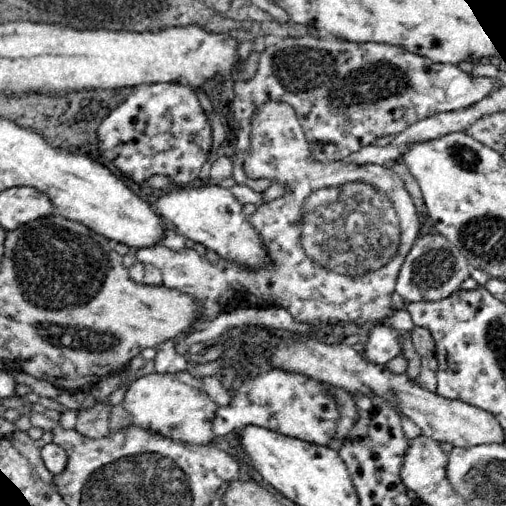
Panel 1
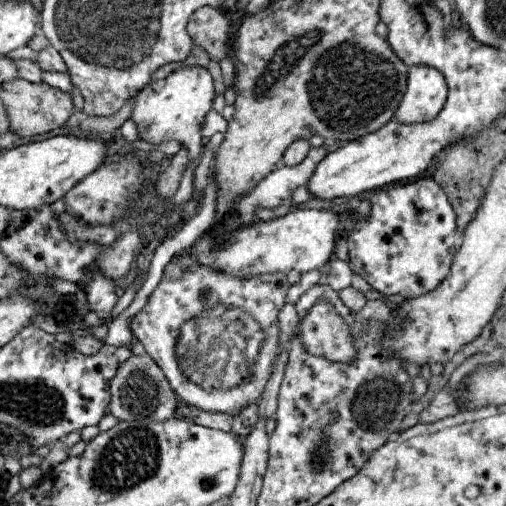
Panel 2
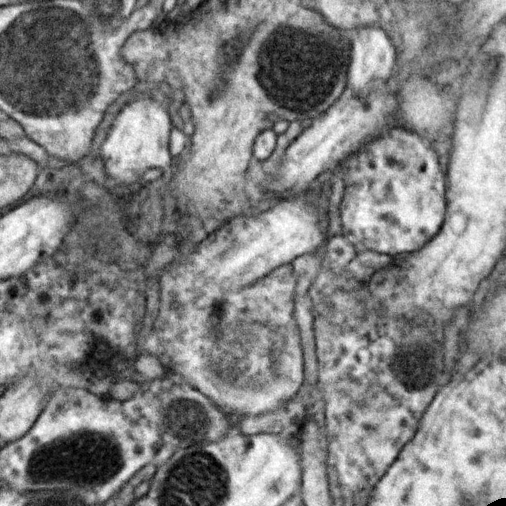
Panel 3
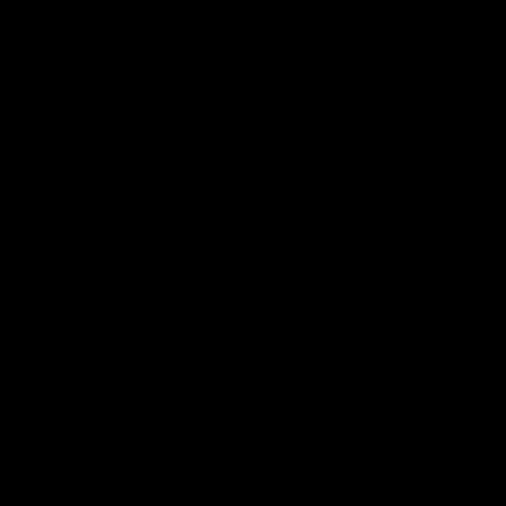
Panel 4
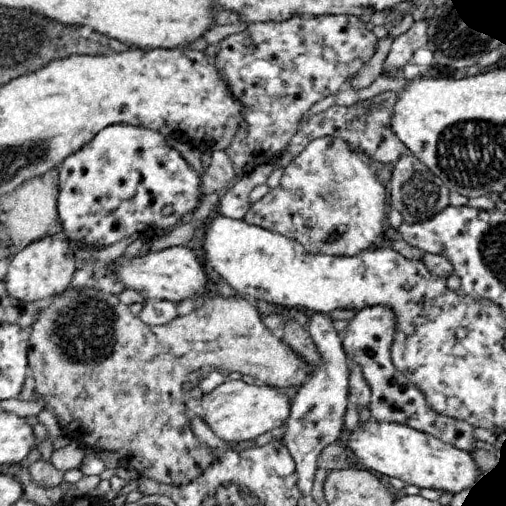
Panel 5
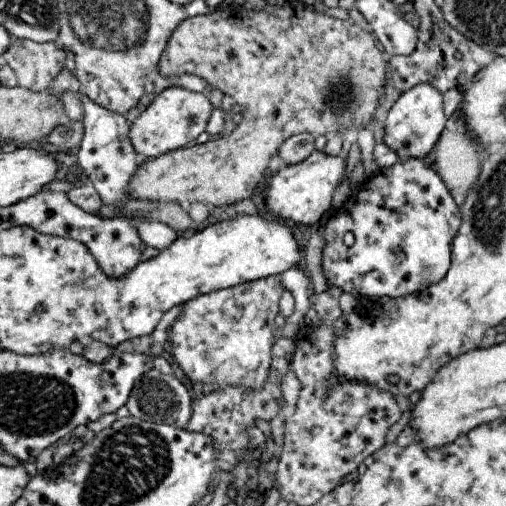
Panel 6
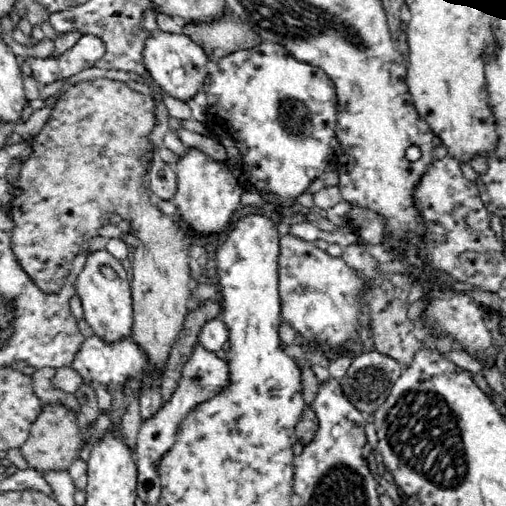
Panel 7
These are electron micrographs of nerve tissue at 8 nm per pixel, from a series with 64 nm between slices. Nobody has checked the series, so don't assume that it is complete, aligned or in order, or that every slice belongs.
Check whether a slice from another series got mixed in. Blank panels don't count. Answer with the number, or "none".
none

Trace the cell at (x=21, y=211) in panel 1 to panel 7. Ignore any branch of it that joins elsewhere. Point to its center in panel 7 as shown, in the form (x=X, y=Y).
(x=177, y=63)

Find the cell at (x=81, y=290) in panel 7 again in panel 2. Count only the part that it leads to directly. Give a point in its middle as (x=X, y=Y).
(x=172, y=110)

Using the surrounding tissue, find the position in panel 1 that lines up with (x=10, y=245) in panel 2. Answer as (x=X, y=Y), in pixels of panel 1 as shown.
(x=385, y=457)

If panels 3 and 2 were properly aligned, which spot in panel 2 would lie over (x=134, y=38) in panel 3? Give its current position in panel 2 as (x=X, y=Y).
(x=200, y=13)

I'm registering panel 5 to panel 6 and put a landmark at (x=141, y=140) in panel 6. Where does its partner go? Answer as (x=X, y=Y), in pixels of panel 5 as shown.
(x=279, y=410)

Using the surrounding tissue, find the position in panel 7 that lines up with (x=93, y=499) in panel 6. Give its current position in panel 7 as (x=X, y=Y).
(x=444, y=476)

